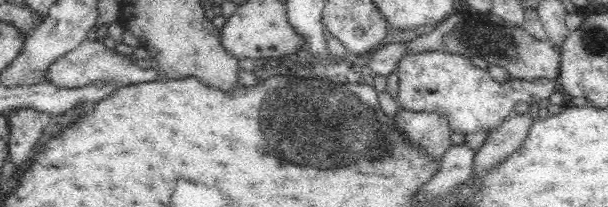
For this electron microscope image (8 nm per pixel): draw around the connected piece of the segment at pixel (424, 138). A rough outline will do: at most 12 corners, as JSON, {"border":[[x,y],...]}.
{"border":[[399,111],[393,124],[439,160],[452,146],[447,119]]}

